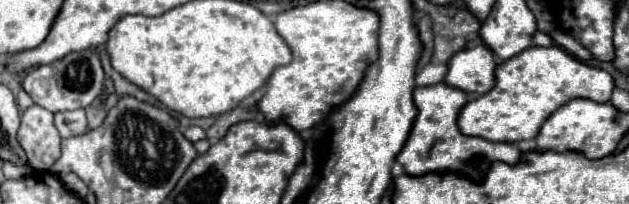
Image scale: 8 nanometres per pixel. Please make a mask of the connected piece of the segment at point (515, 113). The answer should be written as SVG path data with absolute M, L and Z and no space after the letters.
M531 46L519 56L503 62L495 70L495 86L483 96L467 102L459 112L459 130L467 136L479 136L491 142L519 142L535 138L543 122L573 98L609 102L613 90L609 72L589 66L561 46Z

